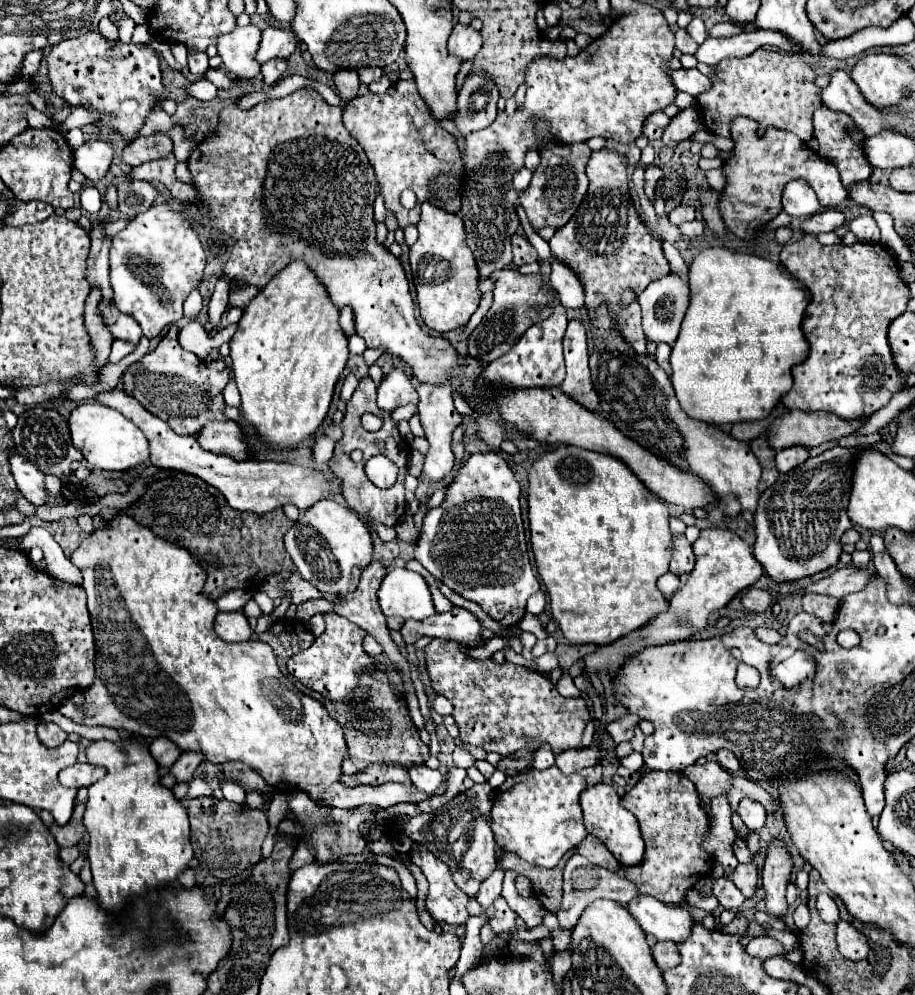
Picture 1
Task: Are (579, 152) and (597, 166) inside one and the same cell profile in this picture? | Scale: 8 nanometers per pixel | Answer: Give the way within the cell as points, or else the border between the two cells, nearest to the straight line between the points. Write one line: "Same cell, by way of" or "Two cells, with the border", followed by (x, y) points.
Two cells, with the border (557, 230), (568, 223), (586, 196), (589, 180), (587, 180), (585, 168), (593, 152)

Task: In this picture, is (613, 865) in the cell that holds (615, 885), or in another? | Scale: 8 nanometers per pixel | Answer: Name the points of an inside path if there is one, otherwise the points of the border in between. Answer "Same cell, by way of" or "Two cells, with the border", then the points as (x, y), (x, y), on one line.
Two cells, with the border (565, 866), (572, 855), (580, 854), (589, 859), (592, 865), (597, 865), (614, 873), (620, 872)

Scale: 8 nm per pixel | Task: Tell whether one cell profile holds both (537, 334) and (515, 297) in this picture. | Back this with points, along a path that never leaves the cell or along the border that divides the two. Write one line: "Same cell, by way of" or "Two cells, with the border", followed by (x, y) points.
Two cells, with the border (492, 361), (499, 359), (504, 353), (507, 353), (532, 325), (548, 319), (553, 313), (555, 301)

